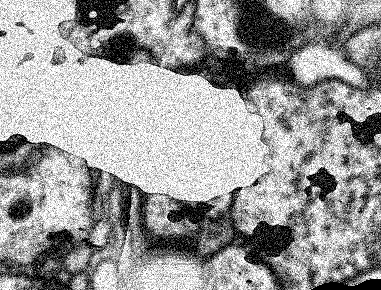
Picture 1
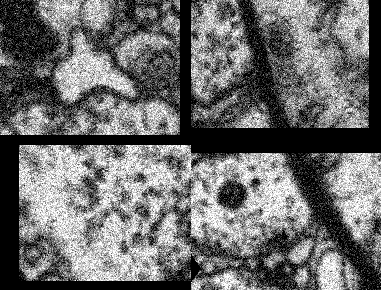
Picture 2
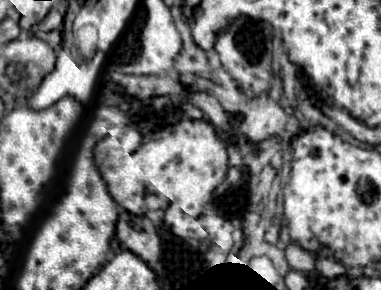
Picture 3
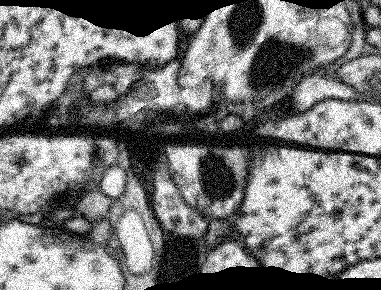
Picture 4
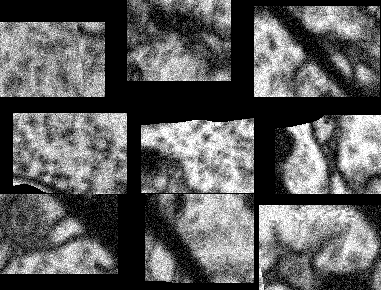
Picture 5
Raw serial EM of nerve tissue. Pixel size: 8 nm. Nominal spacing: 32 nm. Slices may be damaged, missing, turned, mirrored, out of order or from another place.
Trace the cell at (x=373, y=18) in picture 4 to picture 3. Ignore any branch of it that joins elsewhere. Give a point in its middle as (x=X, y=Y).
(x=53, y=20)

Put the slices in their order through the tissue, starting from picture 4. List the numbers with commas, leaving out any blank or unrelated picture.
4, 5, 1, 2, 3

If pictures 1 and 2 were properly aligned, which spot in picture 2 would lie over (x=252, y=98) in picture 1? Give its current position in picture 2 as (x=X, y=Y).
(x=12, y=124)

